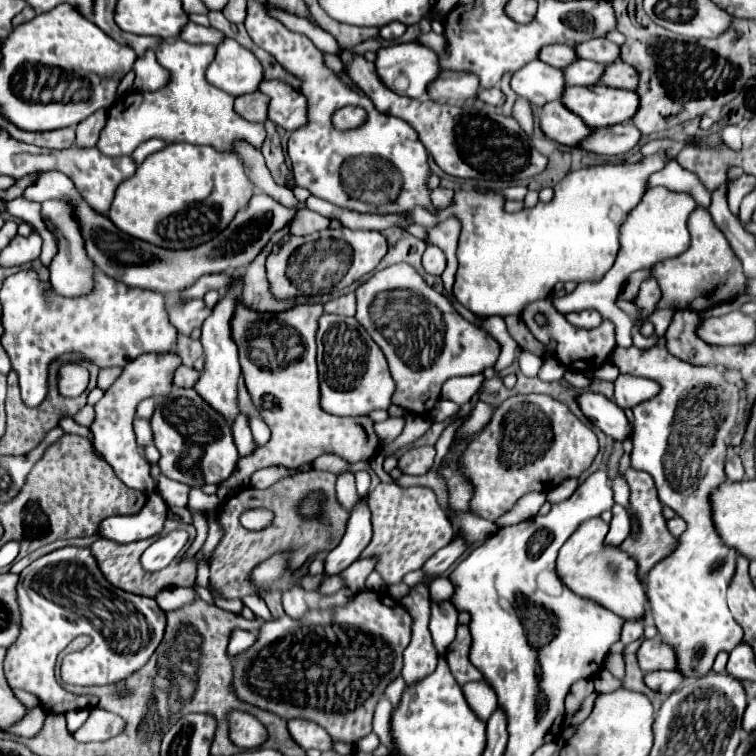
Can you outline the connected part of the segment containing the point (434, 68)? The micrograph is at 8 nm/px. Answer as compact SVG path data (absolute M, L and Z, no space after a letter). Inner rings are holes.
M416 42L386 46L386 48L380 48L376 52L376 74L398 96L424 98L426 96L426 86L440 74L438 54L432 52L430 48L422 46L422 44L416 44Z

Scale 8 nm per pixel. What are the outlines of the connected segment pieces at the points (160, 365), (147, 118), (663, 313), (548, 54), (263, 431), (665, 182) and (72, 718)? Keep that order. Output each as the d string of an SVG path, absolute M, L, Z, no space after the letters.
M174 352L162 354L162 356L156 356L156 354L138 356L134 362L130 362L128 366L122 368L122 374L104 392L102 400L94 406L96 418L90 424L94 448L104 456L106 462L110 462L116 476L126 486L130 486L134 490L140 490L144 494L154 492L154 478L150 474L148 460L144 460L144 456L142 456L142 452L136 444L136 436L134 436L134 430L132 430L132 418L134 418L136 406L138 406L140 400L144 400L148 396L162 396L162 394L166 394L166 390L170 390L170 386L172 386L170 374L174 374L174 366L180 366Z
M166 42L158 50L158 62L170 70L172 80L158 92L128 92L108 110L108 122L100 134L98 148L108 156L130 156L134 148L150 138L162 138L170 144L208 144L216 150L232 150L234 140L248 140L260 148L266 130L262 124L246 122L234 112L234 98L216 86L206 82L206 68L214 60L216 46L210 44L188 44L188 42Z
M660 308L660 310L656 310L646 321L654 324L655 334L664 336L666 330L668 330L668 326L670 326L670 322L672 322L674 314L676 314L676 308Z
M548 44L548 46L542 46L540 54L538 54L538 60L550 64L550 66L556 66L556 68L564 68L568 66L570 62L574 62L578 56L574 54L574 50L566 44Z
M248 416L248 424L250 424L250 430L252 430L252 436L254 436L256 444L258 446L266 444L268 438L270 438L270 430L268 430L266 422L262 418L258 418L258 416Z
M670 160L660 172L654 172L648 178L648 188L654 188L654 186L664 186L674 192L688 192L696 198L696 202L702 208L708 210L710 206L710 194L706 194L706 190L698 186L698 178L694 178L694 174L686 174L686 170L682 170L674 160Z
M74 710L74 712L68 712L66 714L66 720L68 720L68 732L74 734L88 718L88 710Z

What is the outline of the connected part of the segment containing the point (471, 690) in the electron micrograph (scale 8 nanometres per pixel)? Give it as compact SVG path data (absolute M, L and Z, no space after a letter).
M468 682L468 686L462 686L462 692L466 694L466 702L468 706L474 710L474 714L478 714L478 718L482 722L486 722L490 718L490 714L496 710L496 694L490 686L486 686L486 682Z

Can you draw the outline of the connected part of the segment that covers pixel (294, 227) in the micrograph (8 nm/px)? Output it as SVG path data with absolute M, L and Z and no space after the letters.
M300 208L294 222L290 222L290 234L294 236L308 236L308 234L314 234L314 232L320 232L320 230L326 230L330 224L328 218L308 210L308 208Z

